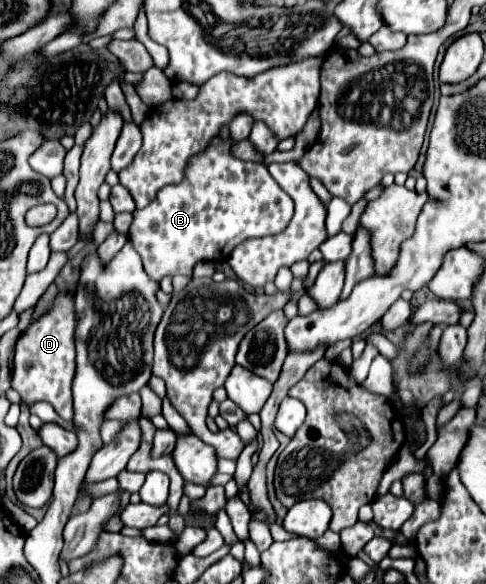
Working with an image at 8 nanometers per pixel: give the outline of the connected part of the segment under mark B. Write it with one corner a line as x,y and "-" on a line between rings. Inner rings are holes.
215,136
203,152
189,158
185,166
185,176
179,184
165,186
145,210
133,212
133,222
129,226
127,238
139,252
143,268
151,280
161,282
161,278
177,274
191,278
197,262
225,262
231,256
233,248
241,242
257,236
277,234
279,230
287,228
287,222
293,214
291,198
279,188
279,184
273,180
263,164
243,162
235,158
231,154
233,144
235,142
231,138
223,140
221,136

